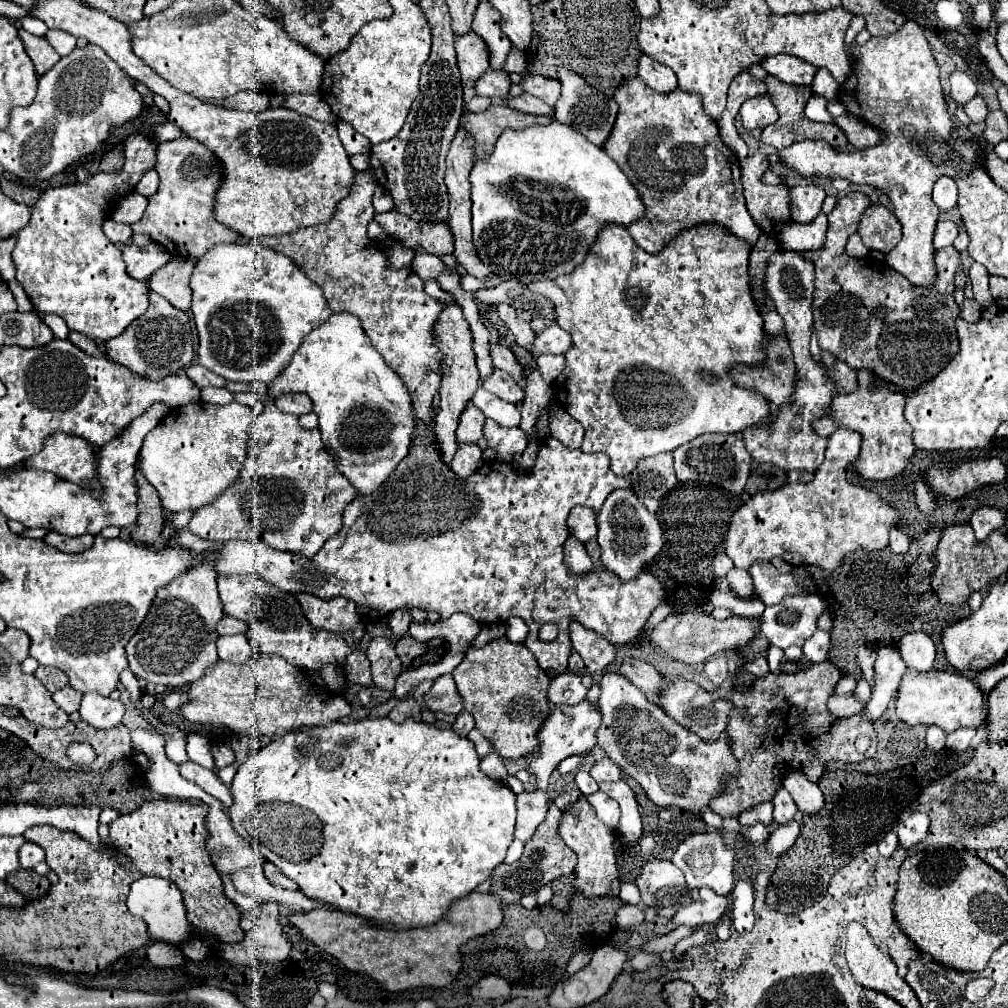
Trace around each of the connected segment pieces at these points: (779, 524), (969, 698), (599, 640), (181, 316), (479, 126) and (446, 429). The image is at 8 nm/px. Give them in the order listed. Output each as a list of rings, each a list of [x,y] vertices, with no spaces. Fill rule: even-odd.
[[[838,427],[828,437],[824,463],[818,467],[814,479],[810,483],[786,483],[776,491],[756,493],[752,495],[732,517],[728,535],[726,535],[726,555],[734,561],[736,567],[748,569],[758,561],[770,561],[772,557],[780,557],[786,563],[798,565],[818,565],[826,571],[834,571],[842,557],[864,547],[868,551],[878,551],[888,547],[888,529],[896,525],[900,517],[896,509],[892,509],[886,501],[882,501],[874,491],[864,487],[850,485],[846,481],[846,467],[858,456],[861,435],[846,427]]]
[[[908,669],[900,681],[896,697],[896,715],[906,725],[938,725],[946,733],[952,733],[960,727],[980,727],[986,723],[986,701],[976,689],[972,679],[964,675],[952,675],[946,671],[928,671],[918,673]]]
[[[572,621],[570,639],[574,651],[584,659],[588,673],[604,673],[616,661],[614,645],[608,645],[598,633],[584,629],[580,623]]]
[[[148,291],[148,309],[144,315],[140,315],[124,333],[118,337],[104,341],[106,357],[132,373],[146,377],[150,381],[160,381],[168,375],[178,375],[184,367],[188,367],[194,359],[194,347],[192,347],[192,329],[188,315],[176,307],[172,307],[162,295]]]
[[[490,105],[482,113],[464,111],[462,127],[474,139],[474,161],[488,157],[488,145],[492,145],[504,129],[524,129],[530,125],[550,123],[552,117],[536,117],[526,115],[508,105]]]
[[[448,303],[444,305],[444,309],[440,311],[432,333],[436,335],[436,339],[440,341],[440,353],[442,353],[442,361],[440,361],[440,373],[442,373],[442,383],[440,383],[440,409],[436,413],[434,419],[434,433],[440,441],[440,451],[442,451],[442,461],[450,463],[454,453],[456,453],[456,425],[458,425],[458,417],[464,411],[464,405],[472,399],[472,393],[476,393],[478,389],[478,369],[476,369],[476,359],[474,359],[474,351],[472,351],[472,331],[468,321],[462,315],[462,307],[458,303]]]

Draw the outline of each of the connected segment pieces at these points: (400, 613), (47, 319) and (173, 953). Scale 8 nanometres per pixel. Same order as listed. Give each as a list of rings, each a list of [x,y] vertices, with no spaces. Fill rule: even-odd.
[[[404,607],[404,609],[396,609],[396,611],[388,617],[388,627],[390,627],[390,631],[392,631],[398,639],[408,633],[410,623],[412,623],[412,619],[410,619],[410,613],[408,613],[406,607]]]
[[[36,311],[36,315],[38,315],[44,323],[48,323],[48,327],[52,329],[52,333],[54,333],[56,339],[66,339],[66,337],[68,337],[70,329],[68,329],[68,325],[66,325],[58,315],[46,315],[46,313],[40,313],[40,311]]]
[[[164,942],[150,944],[147,947],[147,959],[159,968],[176,968],[186,962],[180,948]]]

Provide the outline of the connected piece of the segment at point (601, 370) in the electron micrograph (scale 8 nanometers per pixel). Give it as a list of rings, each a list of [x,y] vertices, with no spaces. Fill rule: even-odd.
[[[610,225],[610,229],[604,229],[604,233],[600,233],[600,241],[596,241],[596,245],[590,249],[588,257],[580,269],[574,269],[570,275],[560,275],[552,281],[544,279],[544,281],[528,285],[528,289],[554,301],[556,313],[558,313],[556,323],[564,331],[568,331],[574,339],[572,349],[566,353],[566,367],[558,375],[558,379],[552,383],[554,395],[566,407],[566,411],[570,415],[574,415],[574,419],[586,429],[582,449],[586,453],[596,453],[596,451],[606,453],[610,457],[610,469],[616,475],[626,477],[632,473],[632,469],[636,467],[636,463],[642,457],[650,457],[650,455],[664,453],[664,451],[674,451],[676,447],[680,447],[704,433],[740,433],[748,427],[772,423],[770,401],[754,389],[748,391],[744,387],[734,385],[734,381],[730,377],[730,369],[736,365],[758,367],[758,365],[764,365],[764,361],[766,361],[764,359],[766,357],[766,353],[764,353],[766,351],[766,343],[764,343],[766,333],[762,329],[762,315],[758,311],[758,305],[752,299],[752,291],[748,285],[748,265],[746,265],[748,255],[750,255],[748,245],[744,245],[744,241],[736,241],[736,237],[732,237],[722,225],[702,225],[702,227],[686,229],[684,233],[680,233],[676,237],[676,241],[672,241],[658,255],[650,255],[642,247],[638,247],[636,241],[630,237],[628,229],[624,229],[620,225]],[[700,373],[710,373],[710,375],[718,377],[718,381],[706,383],[706,381],[702,381]]]

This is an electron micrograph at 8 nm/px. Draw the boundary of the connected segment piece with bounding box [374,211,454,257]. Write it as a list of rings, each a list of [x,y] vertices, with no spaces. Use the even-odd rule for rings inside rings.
[[[398,211],[374,213],[374,221],[380,223],[384,231],[396,237],[404,247],[420,247],[422,253],[426,251],[436,257],[454,253],[454,235],[448,223],[420,223]]]

